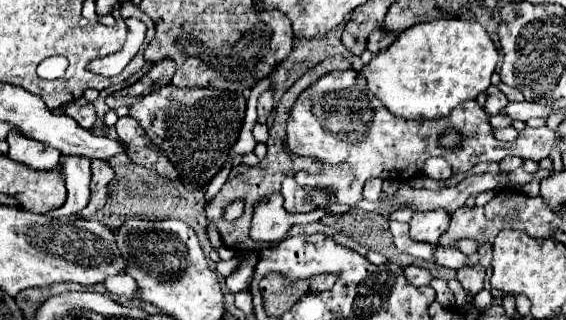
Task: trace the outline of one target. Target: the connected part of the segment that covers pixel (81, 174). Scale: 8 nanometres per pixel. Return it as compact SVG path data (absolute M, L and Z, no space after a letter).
M62 156L62 174L66 178L68 198L60 208L46 212L48 218L72 216L88 206L90 200L90 160L82 156Z

